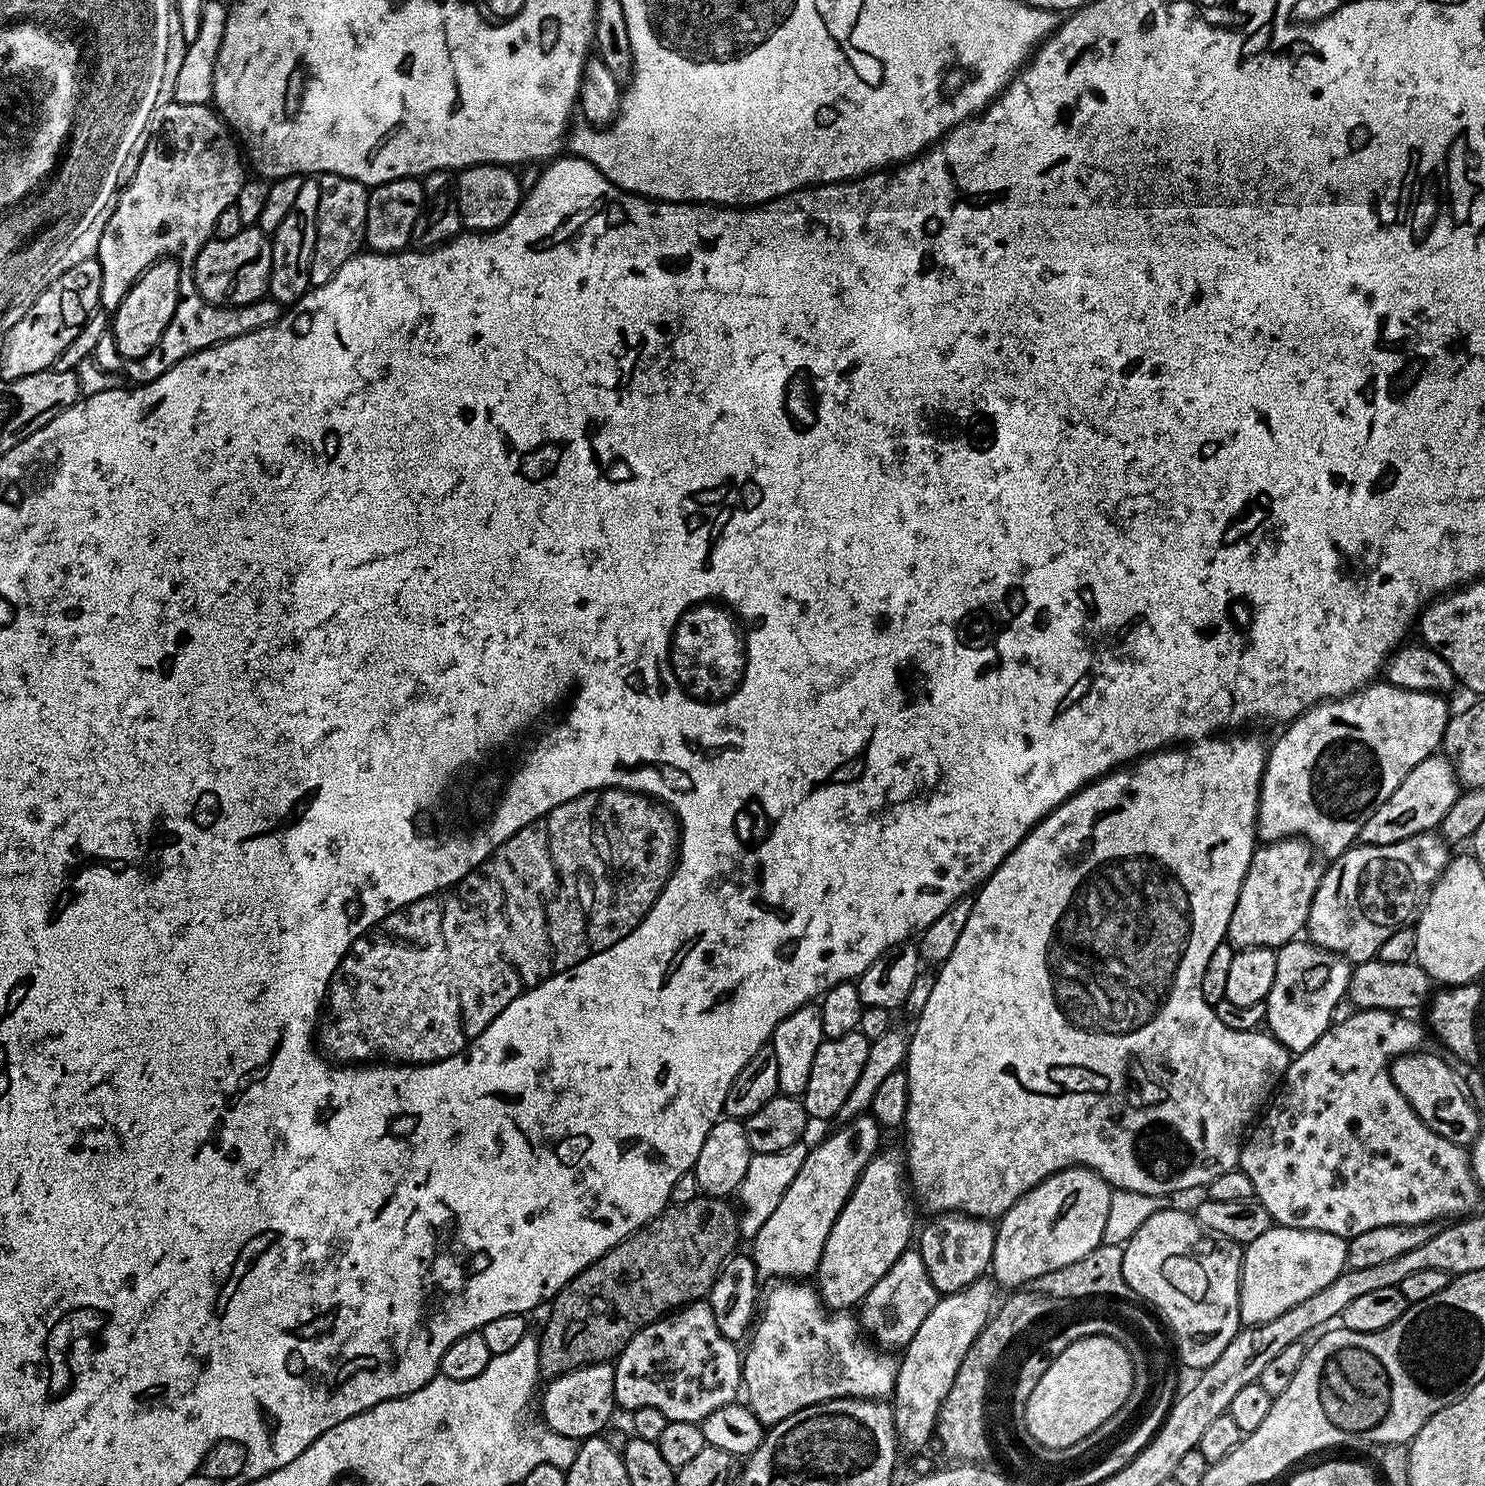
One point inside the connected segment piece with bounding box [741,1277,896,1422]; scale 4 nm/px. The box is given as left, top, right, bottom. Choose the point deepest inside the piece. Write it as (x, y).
(793, 1361)

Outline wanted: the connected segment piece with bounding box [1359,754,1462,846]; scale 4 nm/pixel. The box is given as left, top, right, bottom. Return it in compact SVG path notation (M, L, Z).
M1443 754L1427 756L1406 778L1402 778L1402 786L1370 814L1366 826L1362 826L1359 843L1374 846L1390 846L1394 842L1402 842L1402 838L1410 838L1419 832L1431 832L1439 829L1446 818L1446 810L1454 806L1454 802L1462 791L1462 785L1456 778L1455 767L1449 757Z

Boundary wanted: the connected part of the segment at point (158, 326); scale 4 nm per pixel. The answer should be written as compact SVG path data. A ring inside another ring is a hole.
M165 257L152 263L133 283L113 311L110 320L110 334L117 355L125 361L139 360L152 350L169 326L179 300L179 272L178 261Z

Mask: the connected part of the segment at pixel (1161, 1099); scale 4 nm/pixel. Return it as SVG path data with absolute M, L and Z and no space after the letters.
M1232 734L1229 740L1224 738L1212 738L1207 742L1192 742L1187 745L1185 752L1172 752L1176 750L1161 750L1151 753L1150 758L1144 758L1135 765L1133 772L1128 770L1116 770L1111 774L1100 777L1099 780L1088 785L1086 790L1081 790L1066 801L1061 807L1056 808L1050 815L1044 817L1039 824L1032 827L1031 832L1016 849L1009 854L1007 861L1000 871L992 875L991 880L984 881L982 887L975 893L972 913L968 919L968 928L962 930L960 944L954 946L954 954L950 960L935 973L936 984L930 994L930 1002L921 1010L915 1021L916 1030L910 1034L910 1047L906 1061L908 1073L908 1115L906 1117L906 1129L908 1128L908 1156L912 1159L912 1176L928 1191L932 1204L936 1210L967 1210L971 1215L981 1218L996 1218L1002 1210L1007 1210L1020 1199L1024 1193L1039 1184L1041 1179L1051 1176L1053 1172L1061 1168L1071 1168L1074 1162L1079 1162L1083 1167L1093 1169L1105 1178L1110 1178L1116 1186L1126 1186L1130 1192L1151 1192L1153 1194L1165 1194L1164 1192L1184 1192L1191 1184L1207 1186L1216 1177L1224 1172L1233 1171L1240 1163L1240 1150L1242 1147L1242 1135L1240 1127L1252 1116L1256 1103L1263 1098L1264 1092L1271 1093L1272 1080L1279 1081L1283 1073L1288 1071L1290 1053L1282 1048L1278 1041L1264 1030L1251 1032L1232 1032L1223 1022L1216 1017L1215 1007L1209 1006L1200 995L1200 974L1208 964L1208 954L1216 949L1218 944L1225 943L1226 929L1232 917L1232 905L1238 902L1240 882L1246 878L1248 861L1256 852L1258 837L1256 835L1256 801L1258 799L1258 786L1262 782L1264 773L1264 761L1266 759L1266 744L1263 744L1256 736L1240 736L1244 734Z

